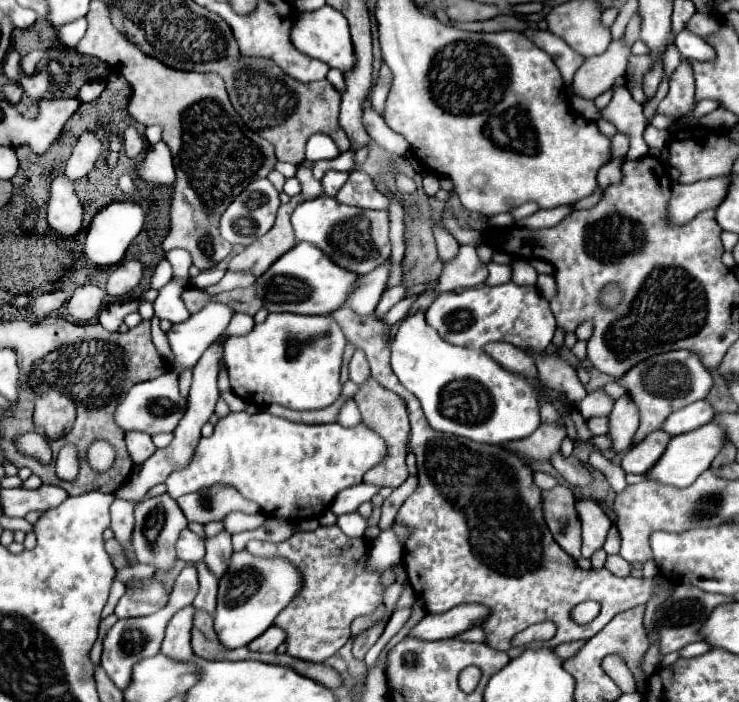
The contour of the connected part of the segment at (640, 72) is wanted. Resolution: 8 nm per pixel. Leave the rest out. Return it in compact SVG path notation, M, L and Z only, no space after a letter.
M630 55L626 75L632 79L632 83L628 83L628 89L634 91L634 99L638 103L648 101L648 99L644 99L644 91L640 87L642 79L644 79L644 73L648 71L648 67L652 67L652 57L650 55Z

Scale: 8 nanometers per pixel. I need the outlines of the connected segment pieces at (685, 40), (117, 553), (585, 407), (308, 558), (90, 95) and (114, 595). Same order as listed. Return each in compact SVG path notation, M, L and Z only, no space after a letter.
M686 29L676 35L674 43L680 49L682 57L690 57L694 61L702 61L702 63L704 61L712 61L714 55L716 55L716 51L712 49L712 45L706 43L706 39L698 37L698 35L692 35Z
M114 537L106 541L106 551L108 551L108 555L112 557L112 563L114 563L116 569L122 569L122 567L130 565L130 563L128 563L128 557L124 555L124 549L120 547L120 543L116 543Z
M596 389L596 391L590 391L580 403L576 409L580 409L580 415L584 419L592 419L592 417L602 417L602 415L608 415L612 411L612 403L614 399L604 391L604 389Z
M336 525L318 527L312 533L294 533L282 543L250 541L246 549L256 557L288 559L302 575L302 587L296 593L296 599L280 611L274 623L274 627L280 627L286 633L286 653L296 659L324 663L348 641L352 619L356 615L372 613L382 603L384 589L380 585L380 573L366 571L366 541L346 537Z
M100 79L100 81L86 81L86 83L82 85L80 93L78 93L78 99L80 99L82 103L94 101L94 99L100 97L100 93L104 91L104 87L106 87L106 83L104 83L102 79Z
M114 581L114 583L112 583L110 597L108 597L108 603L106 603L104 611L102 611L102 619L106 619L108 615L112 615L112 613L114 613L114 607L116 607L118 599L124 595L124 591L126 591L126 587L124 587L124 583L122 583L122 581Z

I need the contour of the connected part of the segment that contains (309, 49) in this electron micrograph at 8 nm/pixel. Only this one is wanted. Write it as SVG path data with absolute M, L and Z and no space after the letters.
M324 5L316 11L308 11L308 13L298 13L294 23L292 23L292 43L298 51L310 55L310 57L316 57L320 61L324 61L328 67L336 67L340 71L348 71L352 69L356 57L354 57L354 51L352 51L352 41L350 41L350 33L348 33L348 21L346 17Z

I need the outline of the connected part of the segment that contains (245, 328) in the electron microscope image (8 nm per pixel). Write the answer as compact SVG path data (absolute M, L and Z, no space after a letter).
M236 313L232 317L232 323L228 323L228 327L224 329L224 333L220 335L220 339L217 339L216 342L222 340L224 337L232 337L232 335L246 335L252 327L254 327L254 319L250 315Z

